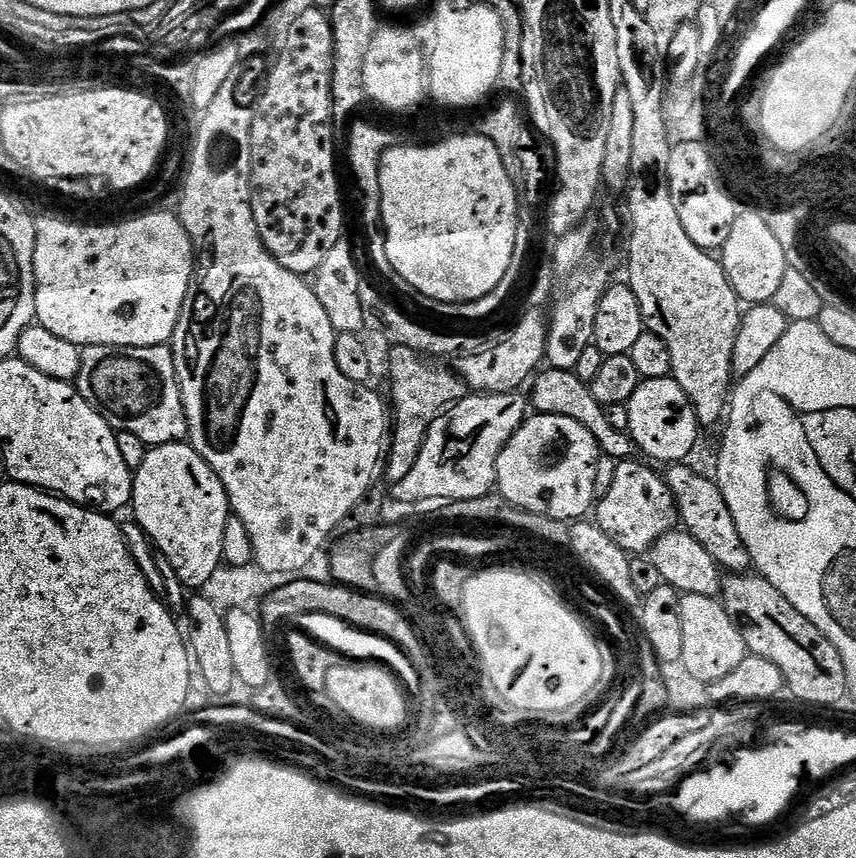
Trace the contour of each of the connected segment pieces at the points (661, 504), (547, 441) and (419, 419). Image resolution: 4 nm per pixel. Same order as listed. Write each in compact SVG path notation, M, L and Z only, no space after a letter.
M629 458L619 461L615 465L616 473L612 476L612 481L608 484L608 489L603 489L602 495L599 497L598 503L594 508L594 520L599 524L602 531L609 538L624 549L629 554L647 553L658 542L658 538L662 538L662 534L673 531L678 524L678 513L676 510L676 498L672 491L668 489L668 483L664 481L663 475L658 471L655 472L647 463L639 464L639 459Z
M549 412L543 414L532 414L524 421L524 425L514 433L508 436L508 444L501 451L497 460L497 478L495 487L498 489L499 495L505 496L510 503L516 508L525 508L527 512L536 512L539 516L550 516L553 518L569 518L568 516L576 516L572 518L584 518L584 516L593 511L594 505L598 500L598 488L596 492L596 467L602 461L602 453L598 442L594 438L594 434L590 430L586 430L586 426L582 426L582 422L574 422L574 418L566 418L565 416L555 416Z
M393 344L387 350L389 351L388 380L392 383L390 408L394 413L394 423L390 428L390 443L386 448L386 472L388 468L386 480L393 486L402 482L402 478L414 469L414 464L422 453L430 426L453 404L465 400L470 394L470 389L459 372L449 365L449 369L444 365L447 363L437 362L425 356L423 352L401 344Z

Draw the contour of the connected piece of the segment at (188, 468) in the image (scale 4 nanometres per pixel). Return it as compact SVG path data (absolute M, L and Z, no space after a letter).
M191 443L157 444L149 447L142 466L134 469L130 512L136 515L133 516L135 523L148 535L155 551L165 555L170 565L174 566L185 589L200 590L214 574L214 570L224 564L222 534L226 534L226 522L230 515L228 495L214 470L192 449Z

